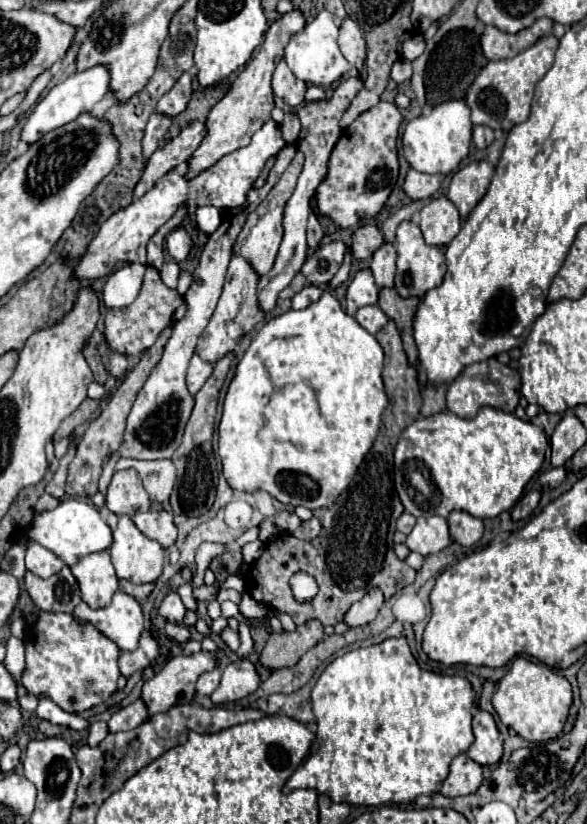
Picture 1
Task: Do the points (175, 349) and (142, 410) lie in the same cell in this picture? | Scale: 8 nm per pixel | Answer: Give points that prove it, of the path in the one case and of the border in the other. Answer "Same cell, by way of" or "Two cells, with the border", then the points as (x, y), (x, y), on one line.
Same cell, by way of (152, 395)

